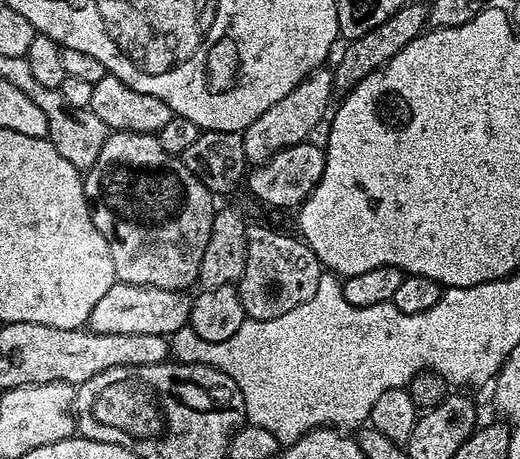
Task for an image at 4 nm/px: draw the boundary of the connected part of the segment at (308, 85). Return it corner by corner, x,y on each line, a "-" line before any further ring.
324,66
317,68
301,84
294,86
294,90
286,94
286,98
274,102
274,106
270,106
266,114
254,118
254,122
250,122
250,126
244,129
244,153
249,165
263,165
283,148
306,141
310,130
320,119
329,115
328,99
334,96
334,76
326,69

